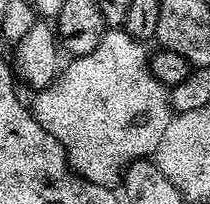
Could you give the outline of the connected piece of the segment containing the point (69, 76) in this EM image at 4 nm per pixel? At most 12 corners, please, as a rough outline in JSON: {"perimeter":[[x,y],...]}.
{"perimeter":[[109,29],[35,95],[85,182],[119,187],[174,117],[145,43]]}

